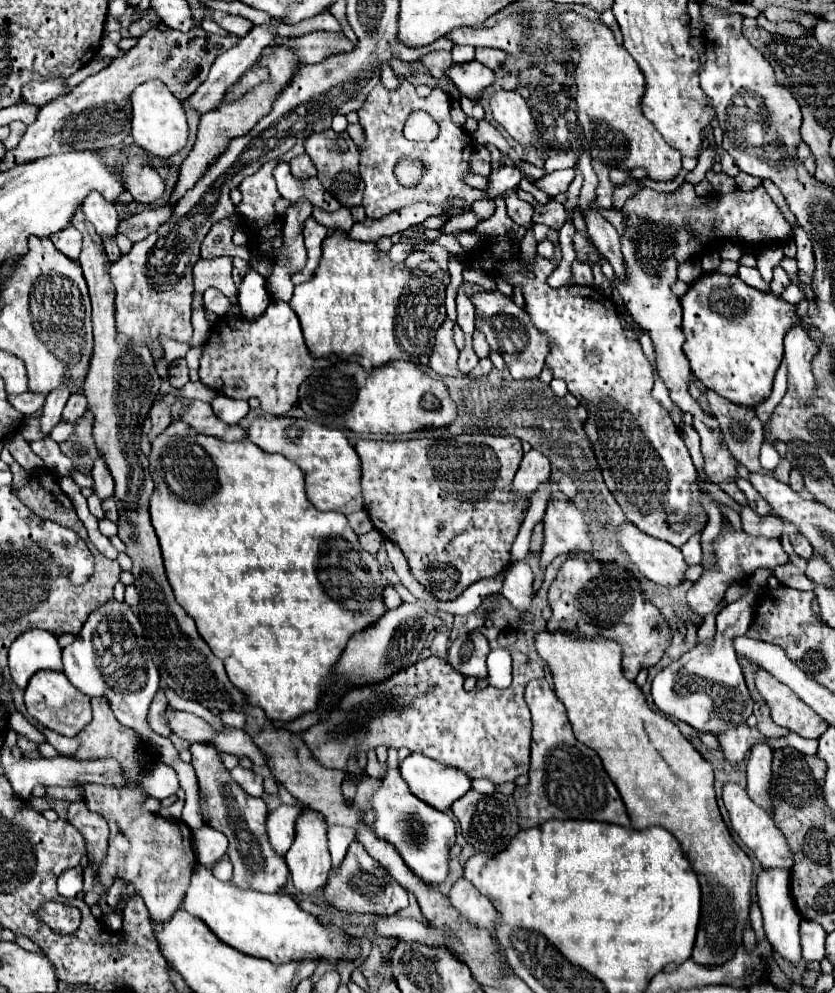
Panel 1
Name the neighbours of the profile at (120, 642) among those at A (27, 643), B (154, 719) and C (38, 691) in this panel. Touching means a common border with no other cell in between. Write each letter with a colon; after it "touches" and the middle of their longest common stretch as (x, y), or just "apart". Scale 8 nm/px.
A: touches (61, 659)
B: touches (147, 721)
C: touches (75, 686)

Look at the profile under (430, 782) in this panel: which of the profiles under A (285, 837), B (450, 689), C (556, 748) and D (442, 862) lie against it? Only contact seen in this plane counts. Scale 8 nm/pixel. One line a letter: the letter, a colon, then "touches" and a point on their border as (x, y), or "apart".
A: apart
B: touches (444, 763)
C: apart
D: touches (416, 794)

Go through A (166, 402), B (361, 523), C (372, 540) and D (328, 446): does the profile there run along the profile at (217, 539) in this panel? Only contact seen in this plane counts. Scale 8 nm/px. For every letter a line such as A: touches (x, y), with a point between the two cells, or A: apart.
A: touches (163, 431)
B: touches (351, 527)
C: touches (364, 548)
D: touches (303, 476)

